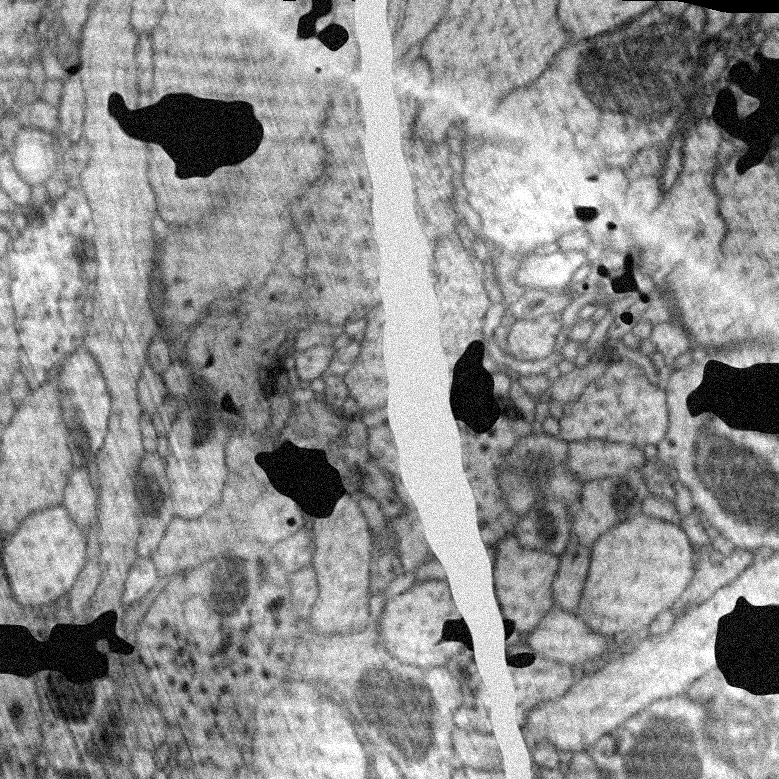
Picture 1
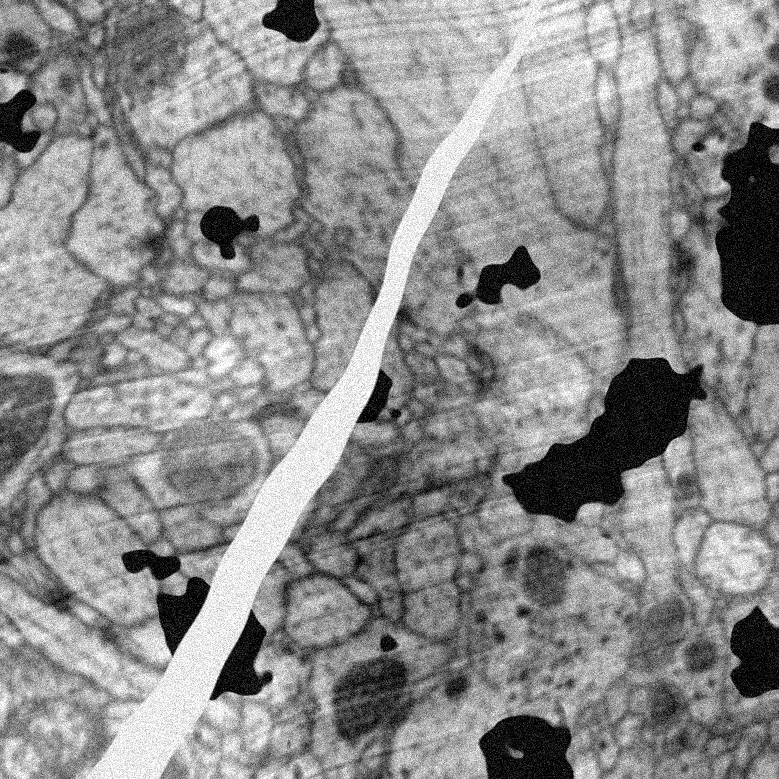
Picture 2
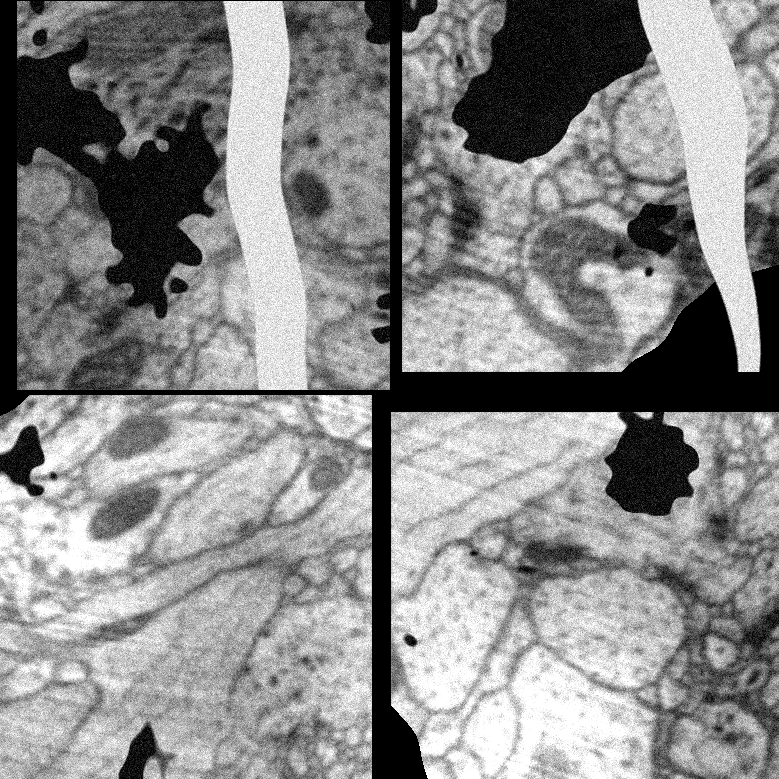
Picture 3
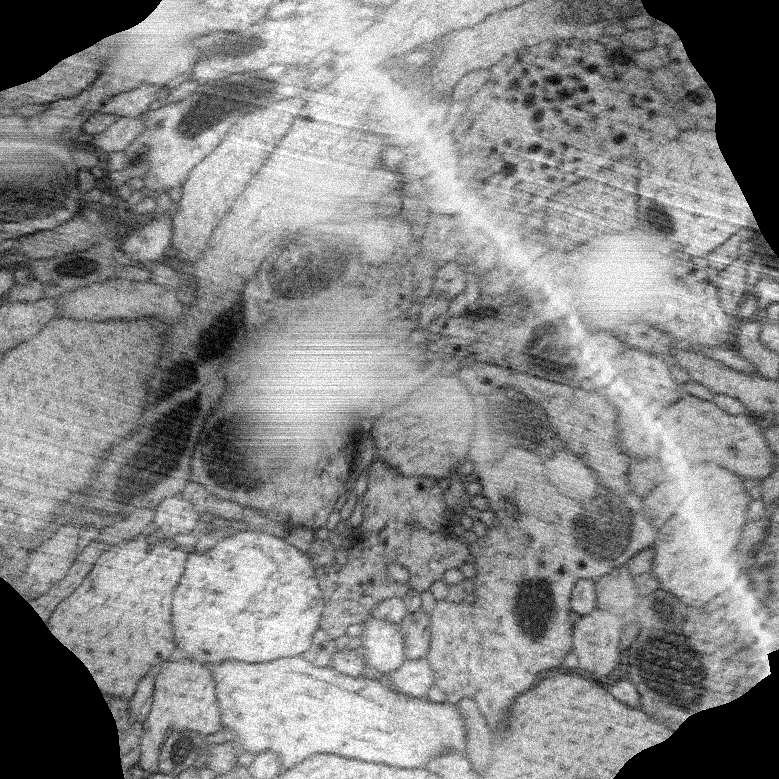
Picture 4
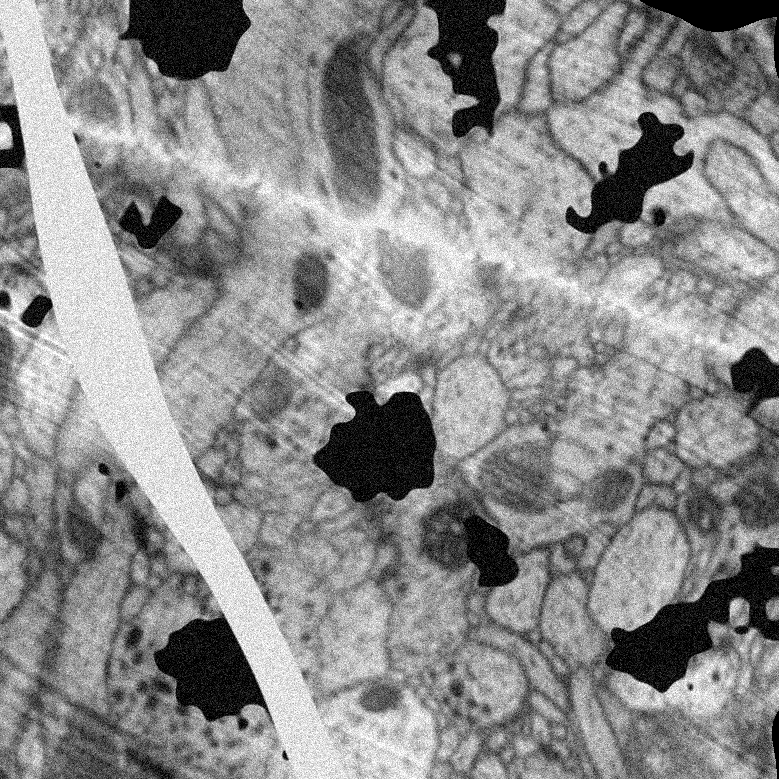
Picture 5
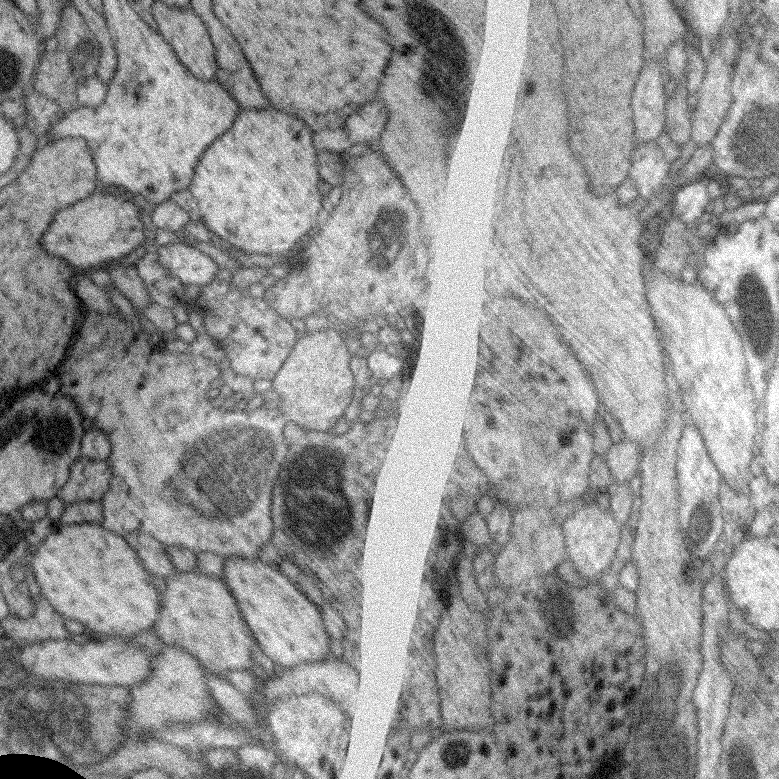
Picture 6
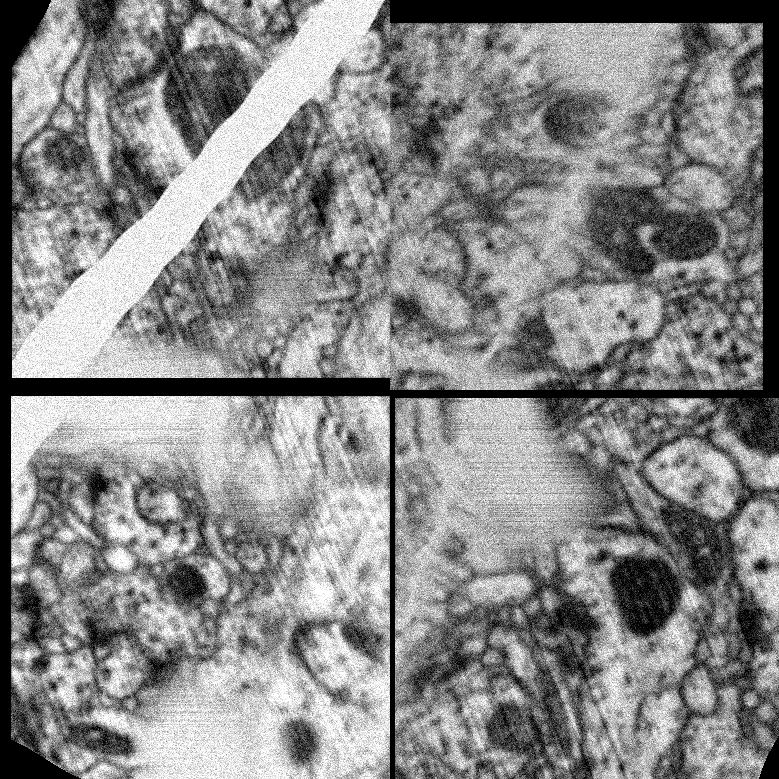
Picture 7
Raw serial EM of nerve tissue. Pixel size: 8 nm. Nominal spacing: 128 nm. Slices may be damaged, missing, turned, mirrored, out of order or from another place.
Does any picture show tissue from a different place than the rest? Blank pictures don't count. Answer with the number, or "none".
7

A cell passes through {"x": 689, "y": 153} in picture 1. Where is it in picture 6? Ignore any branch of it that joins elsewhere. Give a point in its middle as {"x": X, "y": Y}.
{"x": 100, "y": 229}

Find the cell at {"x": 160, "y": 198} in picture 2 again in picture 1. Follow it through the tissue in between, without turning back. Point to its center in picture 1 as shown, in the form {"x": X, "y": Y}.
{"x": 643, "y": 195}

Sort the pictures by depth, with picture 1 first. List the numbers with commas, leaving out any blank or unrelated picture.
1, 2, 3, 6, 5, 4

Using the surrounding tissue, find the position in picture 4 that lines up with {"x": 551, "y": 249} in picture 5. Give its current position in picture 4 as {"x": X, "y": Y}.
{"x": 303, "y": 593}

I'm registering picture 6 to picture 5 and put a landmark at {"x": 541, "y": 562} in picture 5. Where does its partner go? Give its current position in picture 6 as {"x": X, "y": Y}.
{"x": 227, "y": 572}

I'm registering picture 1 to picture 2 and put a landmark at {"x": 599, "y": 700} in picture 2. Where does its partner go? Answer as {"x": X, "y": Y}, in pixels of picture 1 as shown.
{"x": 168, "y": 735}

